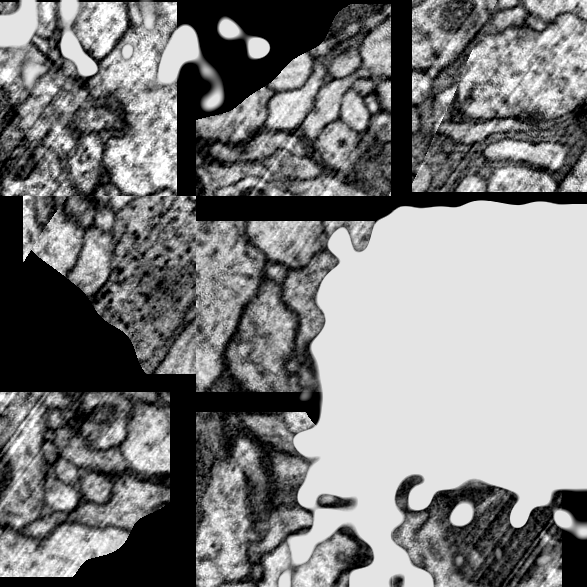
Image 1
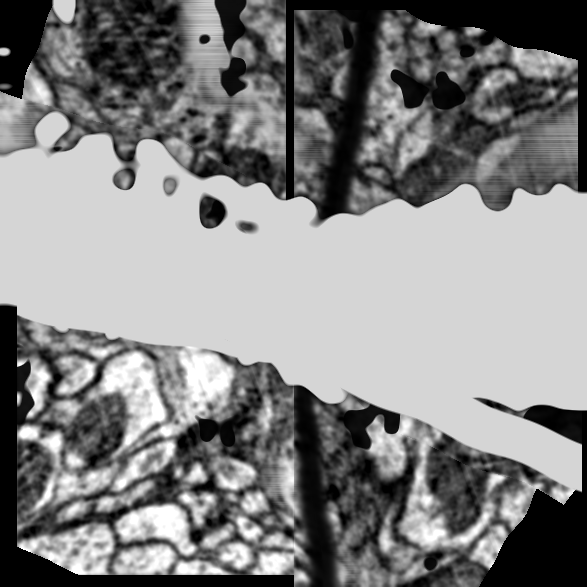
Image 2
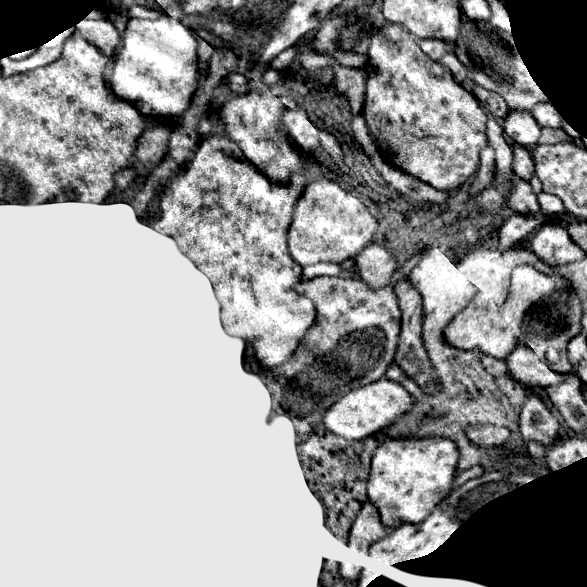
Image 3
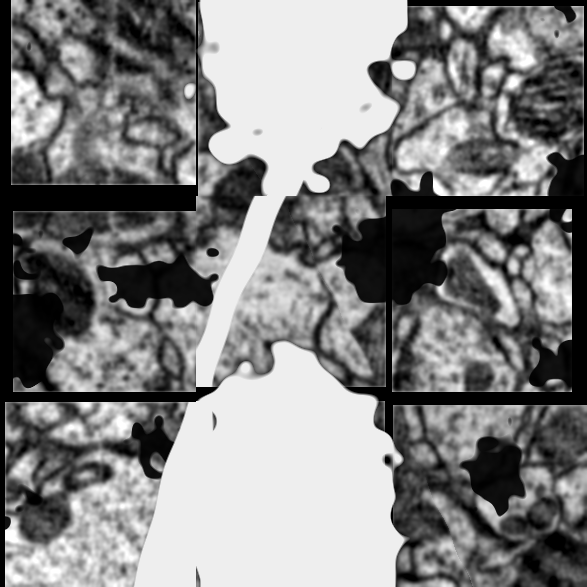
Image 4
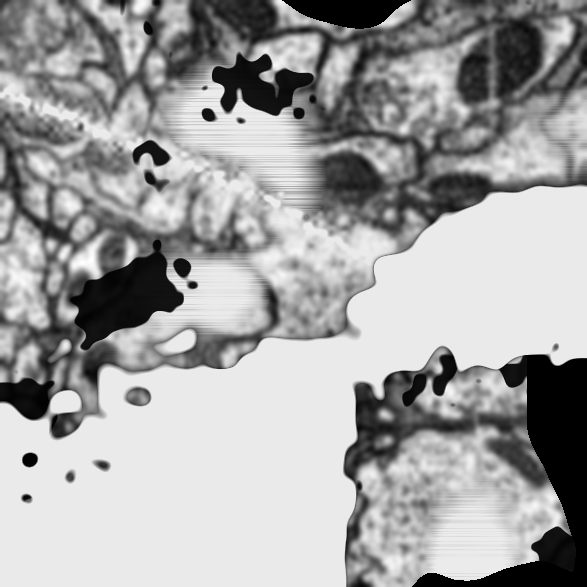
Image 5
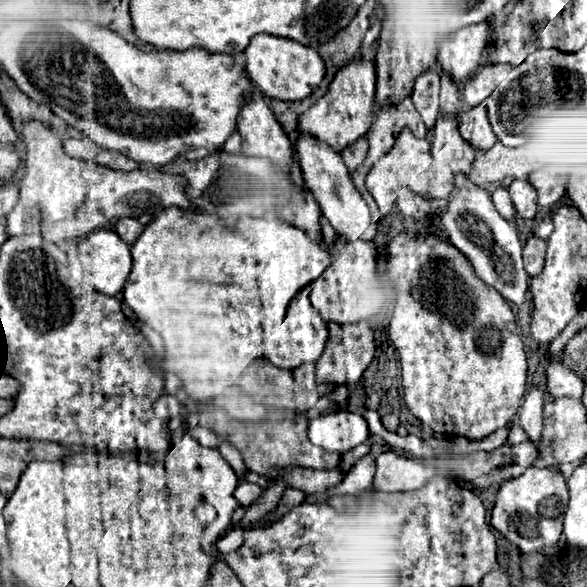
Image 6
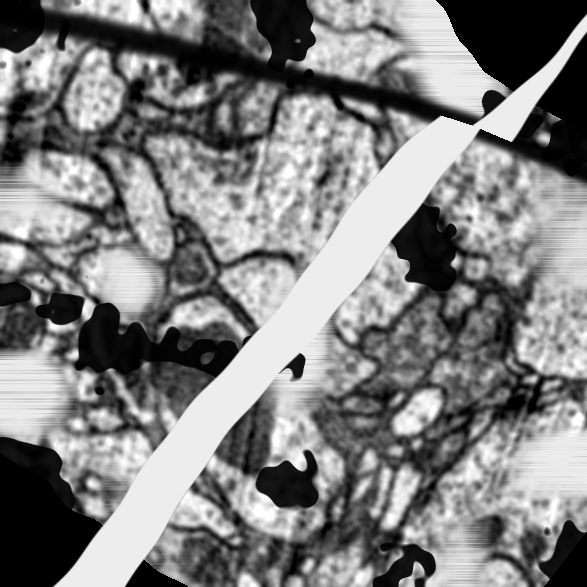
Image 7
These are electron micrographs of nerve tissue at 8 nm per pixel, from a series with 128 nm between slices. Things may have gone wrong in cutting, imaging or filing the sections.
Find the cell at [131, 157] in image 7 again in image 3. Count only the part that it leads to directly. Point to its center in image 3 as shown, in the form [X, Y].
[376, 264]

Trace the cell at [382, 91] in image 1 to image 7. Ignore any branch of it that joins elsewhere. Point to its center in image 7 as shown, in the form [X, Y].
[105, 418]

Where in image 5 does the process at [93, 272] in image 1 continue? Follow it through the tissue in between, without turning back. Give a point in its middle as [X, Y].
[337, 67]

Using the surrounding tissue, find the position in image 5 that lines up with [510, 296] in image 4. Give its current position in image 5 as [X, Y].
[65, 293]

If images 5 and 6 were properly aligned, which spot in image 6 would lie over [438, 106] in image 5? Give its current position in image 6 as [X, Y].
[144, 117]

